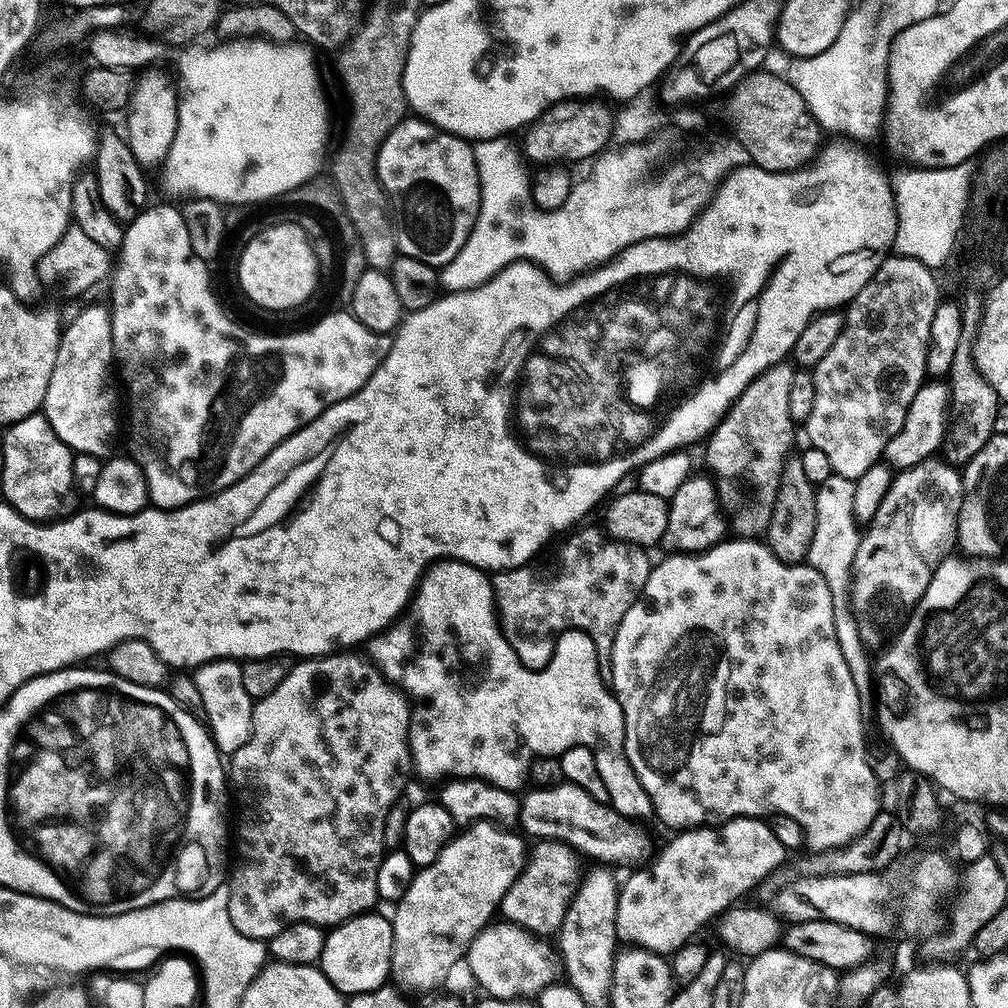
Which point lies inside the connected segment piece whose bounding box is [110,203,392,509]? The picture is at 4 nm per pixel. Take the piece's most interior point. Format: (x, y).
(169, 333)

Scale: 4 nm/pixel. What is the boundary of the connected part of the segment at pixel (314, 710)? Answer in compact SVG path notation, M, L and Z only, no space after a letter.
M329 654L327 656L318 656L315 658L304 658L299 662L293 663L292 669L286 674L286 678L282 678L282 682L278 682L278 686L274 686L274 690L270 690L270 694L266 694L262 699L255 701L252 705L252 729L250 730L250 738L246 738L246 746L242 746L230 757L230 788L234 793L234 808L240 813L234 816L234 863L230 868L230 875L227 877L228 886L228 913L230 914L230 922L234 922L234 930L238 930L238 934L246 934L246 938L254 938L255 940L269 941L274 934L278 934L278 930L282 930L291 924L298 922L310 922L321 926L335 926L341 924L342 921L348 920L352 916L363 916L371 913L375 904L378 904L378 866L382 862L386 851L384 846L384 823L386 822L386 814L390 814L390 810L401 799L400 795L404 792L404 787L408 784L408 775L413 775L412 751L408 745L408 727L412 721L412 710L410 701L403 691L393 681L387 680L379 668L372 663L371 660L360 656L348 656L352 654Z

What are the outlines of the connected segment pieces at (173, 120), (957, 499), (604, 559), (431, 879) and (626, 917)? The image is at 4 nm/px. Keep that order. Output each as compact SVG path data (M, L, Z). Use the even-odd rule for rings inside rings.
M149 67L135 77L132 96L128 100L126 115L128 115L128 132L126 139L134 158L145 170L155 169L163 160L174 142L174 134L180 117L178 103L178 88L159 67Z
M940 458L926 459L918 466L905 468L893 475L892 484L886 490L878 512L863 529L850 573L850 607L865 645L880 644L884 640L884 632L892 634L897 631L901 621L922 598L926 586L930 586L930 578L936 573L937 566L948 559L957 547L956 527L963 497L961 473Z
M577 527L575 531L561 539L565 540L556 548L556 560L536 558L520 568L506 568L502 572L495 573L491 577L494 611L504 630L504 637L527 668L545 668L552 657L557 635L570 628L580 628L590 634L598 650L602 678L611 681L614 634L622 618L626 618L626 610L634 606L641 590L646 586L648 575L652 572L653 561L648 560L649 553L638 544L616 540L599 527L598 529L584 527Z
M480 820L477 824L467 825L461 834L453 838L434 858L432 864L417 871L410 890L401 900L395 901L396 913L391 913L392 922L392 970L390 980L401 993L432 992L452 971L456 963L465 959L469 946L481 930L489 927L497 915L502 898L510 886L520 877L526 859L526 844L523 835L515 836L512 830L498 824Z
M737 818L734 820L727 820L724 824L719 826L705 826L702 828L690 828L687 830L680 830L675 833L676 836L664 849L655 853L654 859L647 866L640 866L635 869L636 872L628 881L619 885L619 896L617 898L617 920L616 920L616 938L621 945L631 946L634 948L645 948L647 952L655 952L657 954L675 954L679 948L683 948L685 944L693 939L692 935L703 926L704 923L715 921L721 913L725 912L727 908L733 907L744 895L747 894L751 888L756 888L780 863L783 862L786 856L786 849L782 846L782 842L778 842L778 838L774 838L774 830L771 823L764 824L760 818Z

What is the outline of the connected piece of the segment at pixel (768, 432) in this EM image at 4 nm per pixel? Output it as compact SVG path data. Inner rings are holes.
M781 362L758 374L758 378L754 378L754 382L750 382L750 386L742 390L740 397L732 403L732 407L720 419L720 423L706 440L708 449L705 450L704 456L708 459L707 471L716 487L719 508L726 517L727 527L740 528L739 535L744 538L760 538L767 533L782 482L784 463L794 452L792 448L794 421L790 418L790 378L793 371L791 363Z

